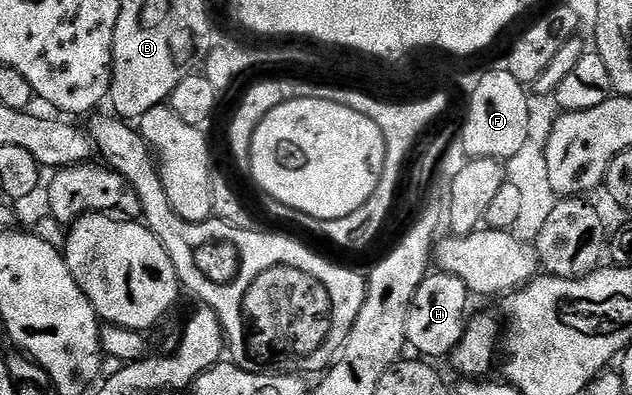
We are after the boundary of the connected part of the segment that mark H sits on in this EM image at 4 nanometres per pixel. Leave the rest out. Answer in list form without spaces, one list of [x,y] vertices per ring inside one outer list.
[[[439,272],[429,273],[428,277],[422,280],[418,292],[414,292],[414,300],[410,304],[410,312],[406,316],[404,337],[407,345],[411,349],[413,346],[420,353],[417,355],[423,356],[425,359],[436,360],[432,358],[444,357],[444,359],[447,359],[462,340],[465,325],[469,321],[470,311],[468,312],[468,298],[470,299],[470,292],[466,288],[466,284],[462,280],[458,280],[458,276],[450,276],[449,274]]]

